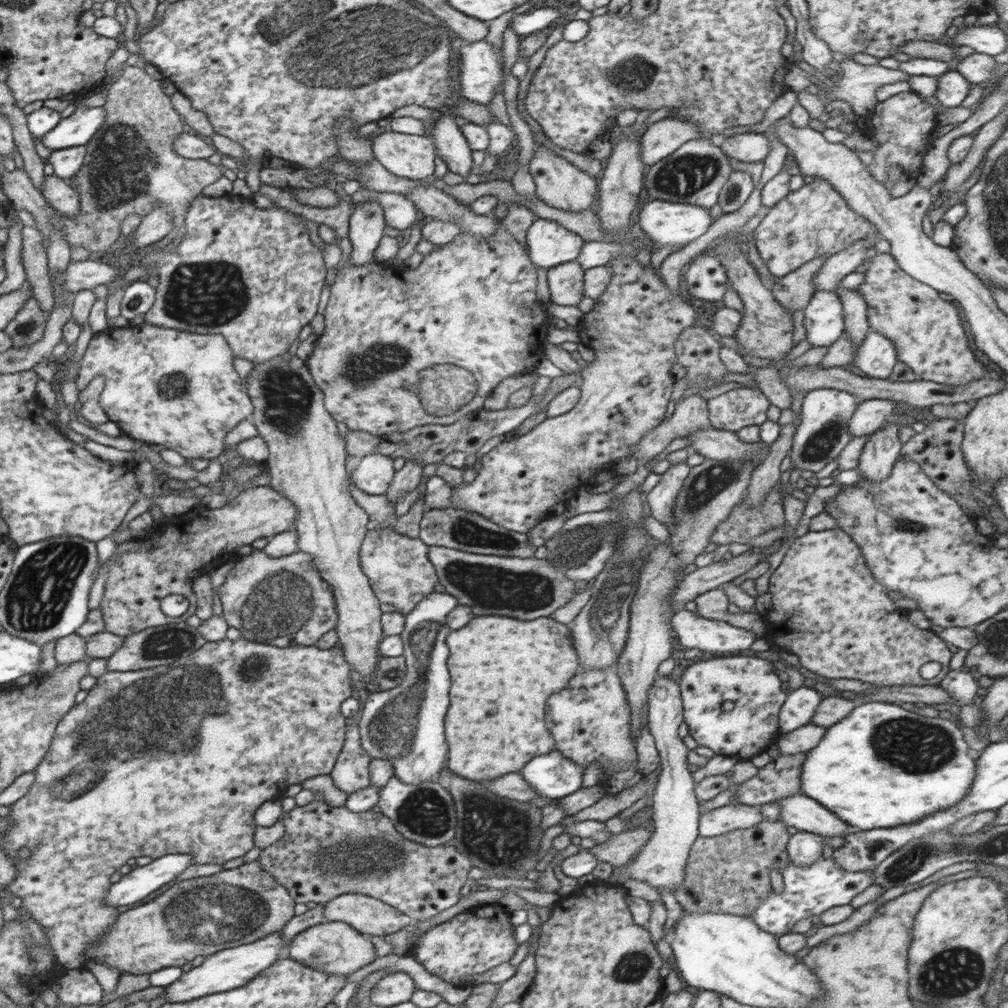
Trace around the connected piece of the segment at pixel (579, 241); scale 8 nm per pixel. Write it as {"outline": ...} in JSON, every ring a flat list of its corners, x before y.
{"outline":[[537,218,528,229,527,242,530,259,540,268,576,261,584,240,558,222]]}

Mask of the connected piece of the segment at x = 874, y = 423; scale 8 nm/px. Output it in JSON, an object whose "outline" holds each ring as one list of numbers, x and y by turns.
{"outline":[[868,399,858,404,850,421,848,430,853,438,876,432,886,422,889,415,897,410,894,400]]}

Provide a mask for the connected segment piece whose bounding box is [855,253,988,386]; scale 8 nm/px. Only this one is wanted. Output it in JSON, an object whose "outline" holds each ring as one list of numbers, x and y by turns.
{"outline":[[878,253,865,264,864,280,855,290,866,300,871,330,894,342,900,362,912,368,916,376,946,386,969,384,988,375,968,346,968,338,953,301,943,300,937,290,912,278,889,253]]}

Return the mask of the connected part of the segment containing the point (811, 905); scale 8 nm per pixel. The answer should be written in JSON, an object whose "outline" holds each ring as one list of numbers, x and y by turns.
{"outline":[[820,858,808,867,798,867,790,862,782,870,783,891,776,893,770,890,770,894,762,900,762,904,758,904,758,908,754,908,745,916,750,917,760,929,776,937,782,936,802,918,810,917,817,921,822,912,832,907,850,904,856,895,875,883,874,874,874,869,866,872,846,872,838,868,832,858,826,860]]}

